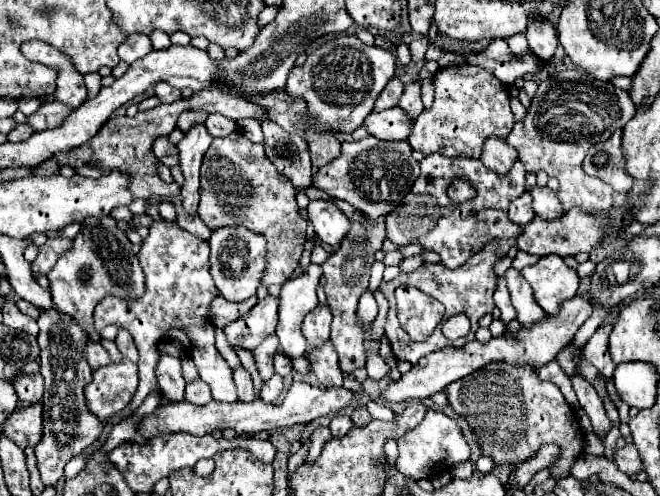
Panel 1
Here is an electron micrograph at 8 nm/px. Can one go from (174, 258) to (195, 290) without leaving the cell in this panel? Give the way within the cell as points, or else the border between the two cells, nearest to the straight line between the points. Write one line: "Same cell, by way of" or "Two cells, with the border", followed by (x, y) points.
Same cell, by way of (190, 290)

